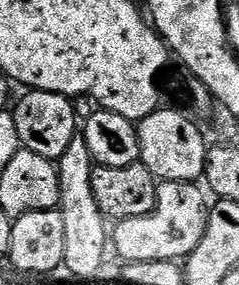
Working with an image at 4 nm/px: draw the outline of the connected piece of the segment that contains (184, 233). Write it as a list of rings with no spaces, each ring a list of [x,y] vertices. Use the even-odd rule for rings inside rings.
[[[163,181],[157,187],[157,202],[155,207],[147,215],[139,215],[139,219],[127,219],[116,222],[111,233],[112,248],[117,248],[117,253],[122,257],[122,262],[138,261],[139,263],[151,263],[155,259],[167,259],[180,262],[188,258],[190,253],[199,247],[203,235],[207,231],[209,222],[210,202],[205,202],[206,190],[200,184],[191,181]]]

